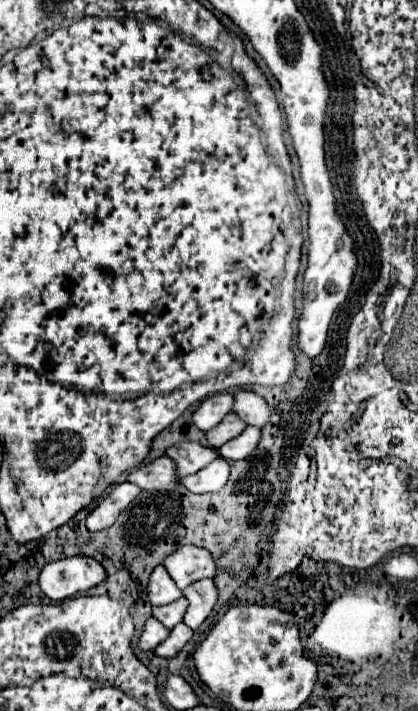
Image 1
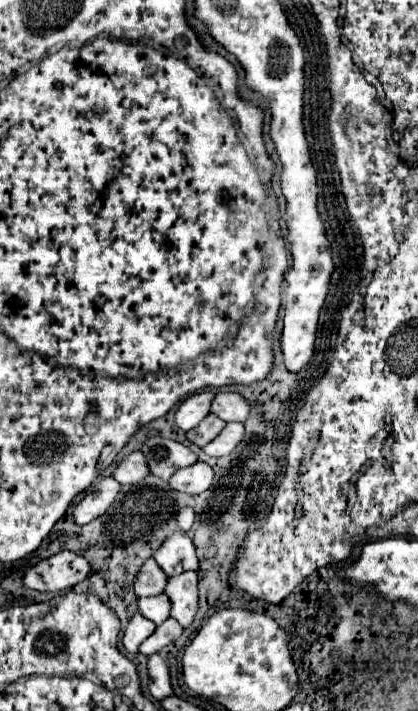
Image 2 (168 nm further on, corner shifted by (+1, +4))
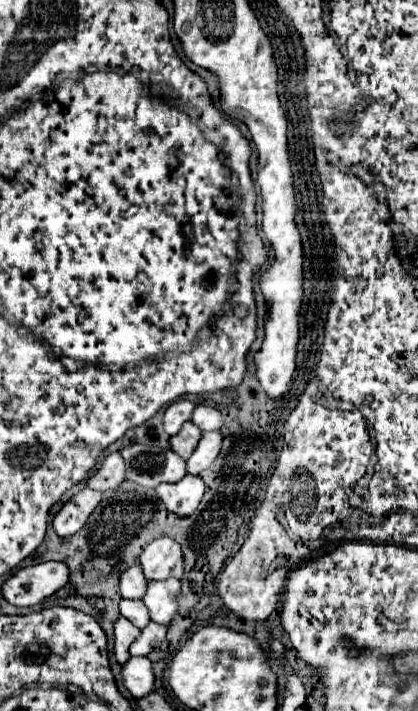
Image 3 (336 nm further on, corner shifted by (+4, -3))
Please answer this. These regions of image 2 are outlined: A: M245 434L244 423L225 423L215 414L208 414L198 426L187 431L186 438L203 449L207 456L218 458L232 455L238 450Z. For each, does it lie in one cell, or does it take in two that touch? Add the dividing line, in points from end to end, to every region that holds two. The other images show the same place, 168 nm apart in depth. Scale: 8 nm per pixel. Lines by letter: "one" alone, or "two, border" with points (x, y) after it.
A: two, border (226, 423), (220, 432), (201, 448)

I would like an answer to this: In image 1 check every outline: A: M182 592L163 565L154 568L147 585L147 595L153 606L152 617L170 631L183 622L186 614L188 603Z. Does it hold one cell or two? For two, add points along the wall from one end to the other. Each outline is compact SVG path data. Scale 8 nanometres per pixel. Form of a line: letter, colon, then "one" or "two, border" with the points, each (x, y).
A: two, border (182, 598), (180, 597), (169, 603), (153, 607)

